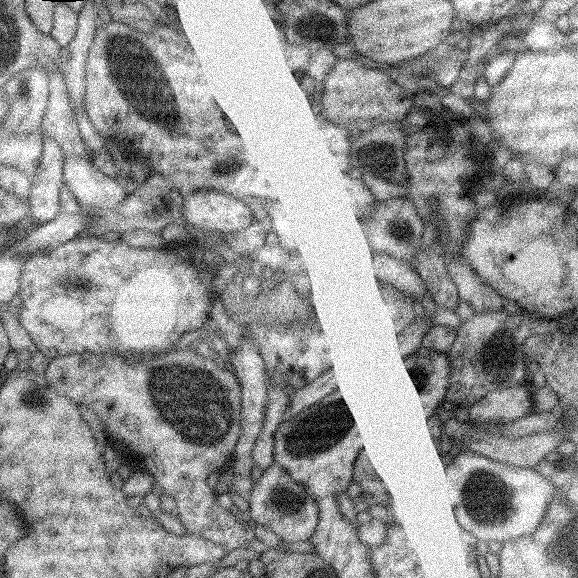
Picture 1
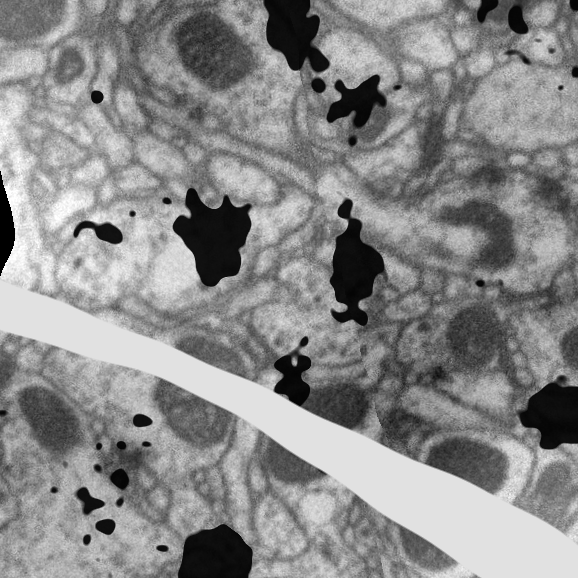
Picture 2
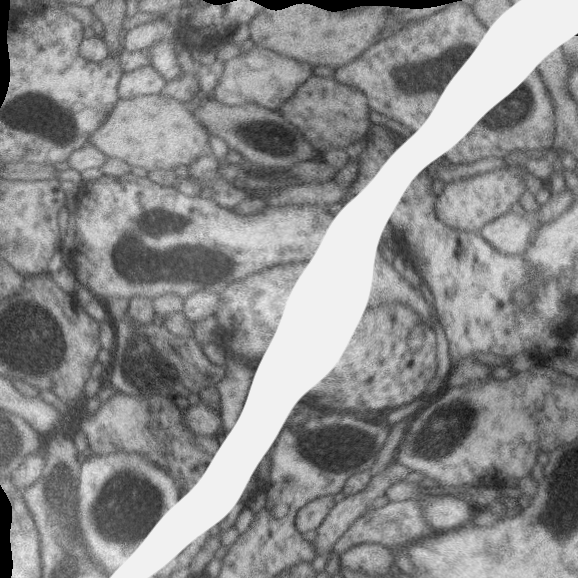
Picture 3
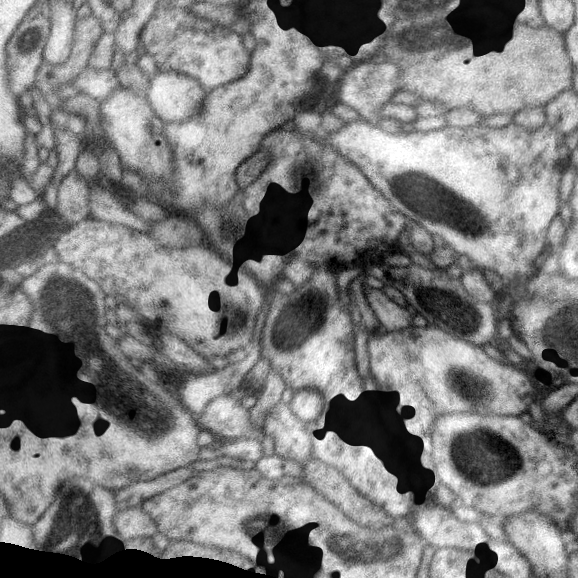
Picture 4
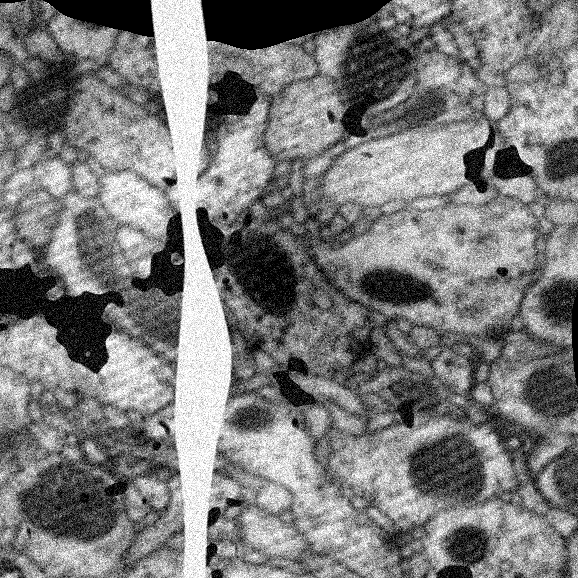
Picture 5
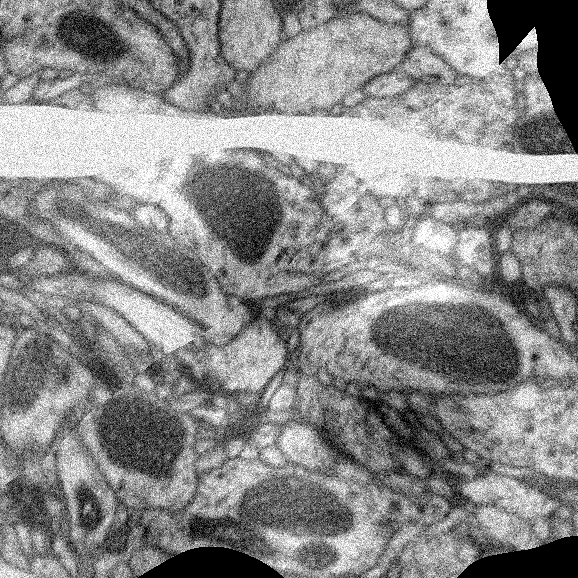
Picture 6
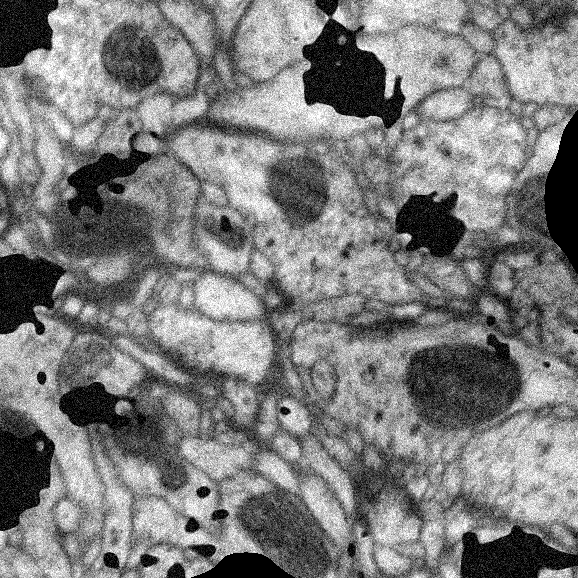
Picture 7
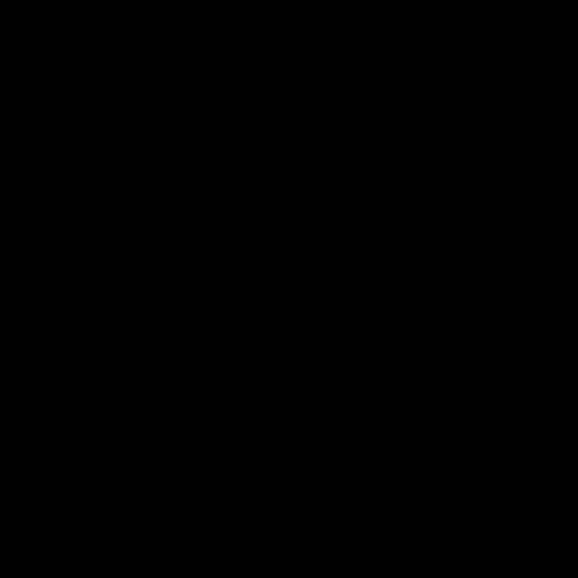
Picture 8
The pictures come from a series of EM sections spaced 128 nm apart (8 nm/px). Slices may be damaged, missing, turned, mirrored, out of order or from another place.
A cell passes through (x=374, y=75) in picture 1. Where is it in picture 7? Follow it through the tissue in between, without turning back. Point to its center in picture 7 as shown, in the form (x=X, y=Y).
(x=284, y=28)

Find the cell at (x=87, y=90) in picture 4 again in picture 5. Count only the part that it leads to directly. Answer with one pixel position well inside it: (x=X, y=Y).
(x=56, y=175)

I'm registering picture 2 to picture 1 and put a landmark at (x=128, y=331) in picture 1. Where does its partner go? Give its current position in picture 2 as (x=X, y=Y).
(x=147, y=298)

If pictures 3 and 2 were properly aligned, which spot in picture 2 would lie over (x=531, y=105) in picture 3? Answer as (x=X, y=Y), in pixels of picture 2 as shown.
(x=192, y=44)

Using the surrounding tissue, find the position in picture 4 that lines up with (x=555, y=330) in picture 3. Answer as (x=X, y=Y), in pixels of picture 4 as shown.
(x=112, y=185)

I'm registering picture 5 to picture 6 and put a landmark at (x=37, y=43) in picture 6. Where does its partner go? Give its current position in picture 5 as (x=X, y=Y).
(x=59, y=128)

